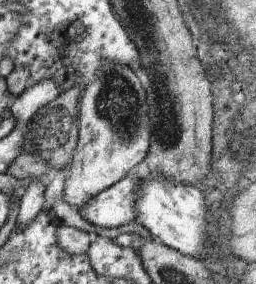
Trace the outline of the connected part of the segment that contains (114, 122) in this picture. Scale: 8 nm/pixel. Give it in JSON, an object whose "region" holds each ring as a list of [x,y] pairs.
{"region":[[[100,59],[100,63],[98,66],[98,77],[95,78],[94,82],[91,82],[89,85],[85,86],[82,90],[82,94],[78,103],[78,142],[77,147],[75,148],[75,154],[73,154],[73,162],[71,162],[70,168],[67,170],[67,176],[65,180],[65,190],[63,190],[63,195],[65,195],[65,200],[71,207],[75,209],[83,208],[83,206],[87,205],[88,201],[91,201],[91,198],[96,198],[100,193],[103,193],[107,188],[110,188],[111,186],[114,186],[117,182],[123,181],[130,173],[134,172],[134,169],[136,168],[137,164],[141,163],[143,160],[146,159],[147,154],[150,151],[150,145],[151,145],[151,128],[149,128],[149,108],[147,108],[147,93],[146,90],[143,89],[143,86],[141,85],[141,81],[136,76],[133,69],[131,69],[129,66],[124,65],[118,65],[114,64],[113,62],[105,62],[102,63],[102,59]]]}

